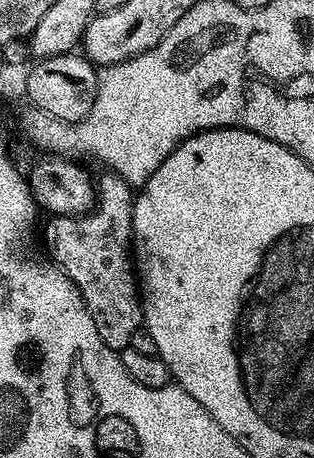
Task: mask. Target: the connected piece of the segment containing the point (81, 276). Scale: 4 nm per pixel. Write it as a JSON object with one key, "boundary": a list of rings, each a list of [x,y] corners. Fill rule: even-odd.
{"boundary":[[[105,174],[97,176],[93,210],[84,215],[60,216],[49,220],[46,247],[50,250],[49,258],[78,287],[92,321],[96,321],[96,329],[104,345],[121,353],[130,346],[132,333],[139,331],[144,323],[140,284],[132,262],[136,195],[131,184],[125,183],[119,175]]]}

